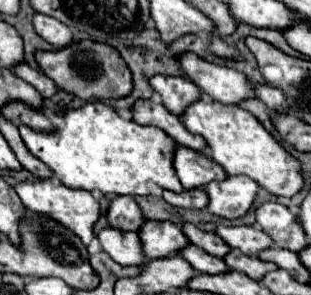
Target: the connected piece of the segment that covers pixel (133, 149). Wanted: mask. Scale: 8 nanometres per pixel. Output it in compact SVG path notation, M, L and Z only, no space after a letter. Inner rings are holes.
M90 102L78 110L70 110L64 114L66 126L62 130L56 130L52 134L40 134L30 130L28 126L20 126L20 136L26 144L26 148L40 158L46 166L50 166L50 170L54 172L54 176L68 188L74 190L100 190L106 196L114 194L114 196L146 196L148 192L148 182L158 184L162 190L170 190L170 192L182 192L182 184L176 176L174 170L174 152L178 148L178 144L164 134L162 130L158 130L156 126L140 126L134 120L122 120L118 116L118 112L114 108L110 108L104 102Z

